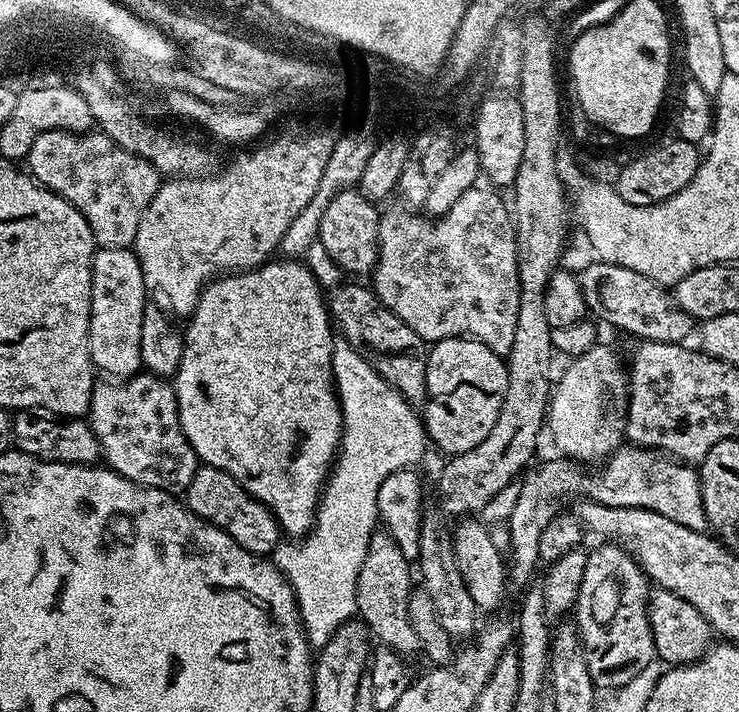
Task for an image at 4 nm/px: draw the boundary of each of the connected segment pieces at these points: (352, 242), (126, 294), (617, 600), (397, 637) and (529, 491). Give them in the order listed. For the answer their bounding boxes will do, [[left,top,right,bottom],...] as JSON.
[[318,187,381,273],[88,247,146,378],[574,542,656,690],[356,532,420,654],[506,446,708,585]]

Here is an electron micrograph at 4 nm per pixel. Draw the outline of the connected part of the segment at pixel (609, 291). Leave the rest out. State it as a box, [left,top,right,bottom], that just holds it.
[579,262,694,344]

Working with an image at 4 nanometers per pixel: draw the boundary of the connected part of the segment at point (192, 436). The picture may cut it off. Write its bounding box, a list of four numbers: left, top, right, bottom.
[174,259,344,538]

